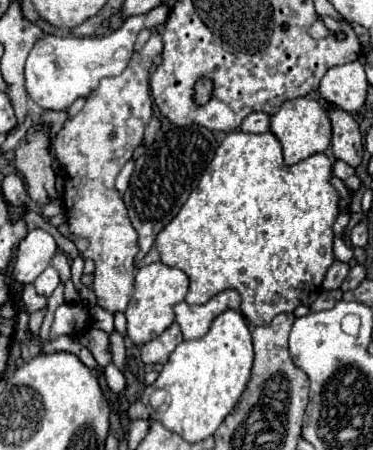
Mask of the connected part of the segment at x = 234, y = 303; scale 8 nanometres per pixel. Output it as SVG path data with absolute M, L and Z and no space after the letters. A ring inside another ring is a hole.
M233 289L215 295L213 299L209 299L203 305L177 303L175 305L175 323L179 325L183 339L199 339L209 331L211 321L217 315L221 315L227 309L239 311L239 305L241 305L241 297Z

